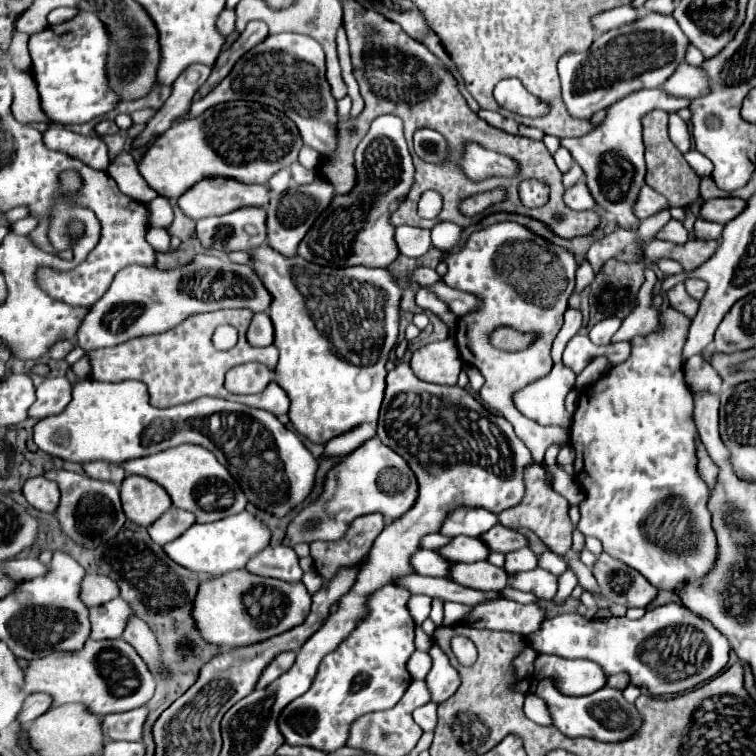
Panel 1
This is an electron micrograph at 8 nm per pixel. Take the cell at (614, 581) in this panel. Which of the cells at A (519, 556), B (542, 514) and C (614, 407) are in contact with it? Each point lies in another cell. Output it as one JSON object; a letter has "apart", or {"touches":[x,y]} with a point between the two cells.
{"A":"apart","B":"apart","C":{"touches":[633,568]}}

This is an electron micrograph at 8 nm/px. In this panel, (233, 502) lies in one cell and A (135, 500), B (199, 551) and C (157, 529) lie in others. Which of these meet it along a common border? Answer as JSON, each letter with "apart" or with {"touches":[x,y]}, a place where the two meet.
{"A":{"touches":[155,482]},"B":{"touches":[220,519]},"C":{"touches":[187,510]}}

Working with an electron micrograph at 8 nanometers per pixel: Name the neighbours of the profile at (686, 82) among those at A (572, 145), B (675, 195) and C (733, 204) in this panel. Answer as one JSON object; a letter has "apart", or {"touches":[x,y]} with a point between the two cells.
{"A":{"touches":[674,95]},"B":"apart","C":"apart"}

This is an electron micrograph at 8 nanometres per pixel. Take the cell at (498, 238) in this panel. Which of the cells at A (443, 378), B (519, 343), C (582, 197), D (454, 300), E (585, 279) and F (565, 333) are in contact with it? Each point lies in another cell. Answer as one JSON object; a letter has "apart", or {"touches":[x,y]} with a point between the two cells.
{"A":{"touches":[458,351]},"B":{"touches":[515,330]},"C":"apart","D":{"touches":[467,292]},"E":{"touches":[575,278]},"F":{"touches":[555,336]}}

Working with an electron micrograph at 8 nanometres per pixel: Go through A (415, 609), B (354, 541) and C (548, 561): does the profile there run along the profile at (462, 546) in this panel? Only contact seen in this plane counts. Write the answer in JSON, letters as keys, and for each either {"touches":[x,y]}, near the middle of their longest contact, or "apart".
{"A":"apart","B":"apart","C":"apart"}

